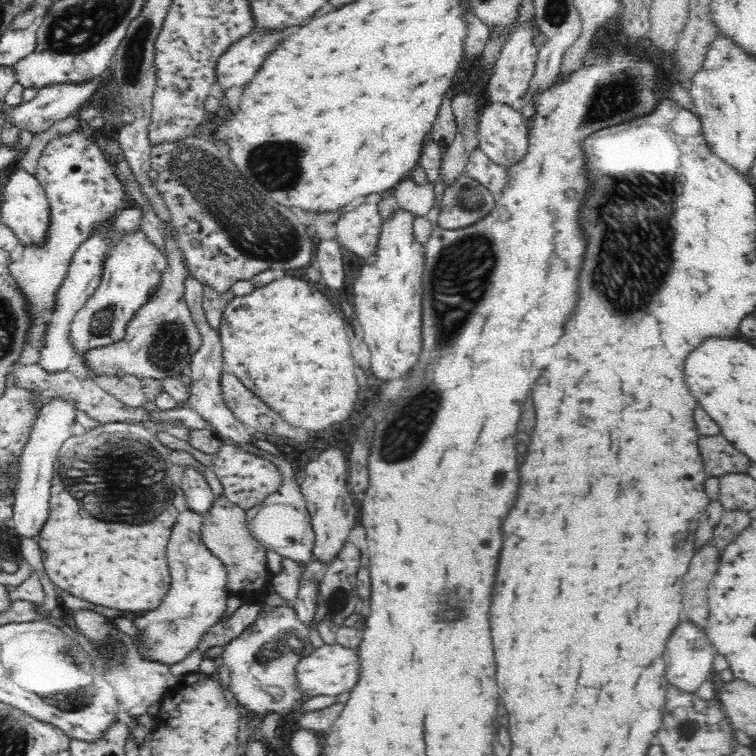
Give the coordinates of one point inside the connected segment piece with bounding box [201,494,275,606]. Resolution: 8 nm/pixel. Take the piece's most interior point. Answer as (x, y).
(225, 532)

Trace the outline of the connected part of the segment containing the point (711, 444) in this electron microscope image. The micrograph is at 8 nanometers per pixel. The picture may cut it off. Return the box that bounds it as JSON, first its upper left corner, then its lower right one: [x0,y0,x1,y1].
[700,434,748,477]

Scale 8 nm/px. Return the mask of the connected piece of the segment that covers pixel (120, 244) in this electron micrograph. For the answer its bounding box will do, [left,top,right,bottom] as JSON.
[70,227,166,356]

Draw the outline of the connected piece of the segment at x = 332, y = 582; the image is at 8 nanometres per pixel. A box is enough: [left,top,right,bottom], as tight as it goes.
[314,540,366,626]

